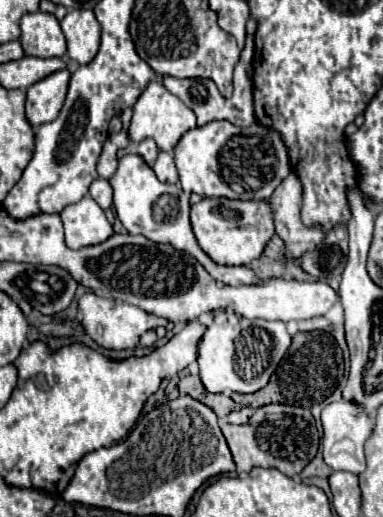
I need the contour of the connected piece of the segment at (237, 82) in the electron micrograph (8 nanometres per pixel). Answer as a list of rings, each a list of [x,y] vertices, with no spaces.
[[[248,36],[246,44],[242,48],[242,54],[240,54],[240,62],[236,64],[236,70],[234,70],[234,94],[230,98],[224,98],[218,92],[216,84],[212,80],[204,80],[204,78],[180,80],[174,76],[164,76],[164,86],[174,96],[178,96],[188,108],[194,110],[194,114],[198,118],[198,126],[204,126],[204,124],[214,122],[214,120],[228,120],[234,126],[252,126],[256,122],[254,108],[252,108],[252,82],[248,76],[248,70],[252,66],[252,56],[254,56],[254,40],[252,40],[252,36]]]

